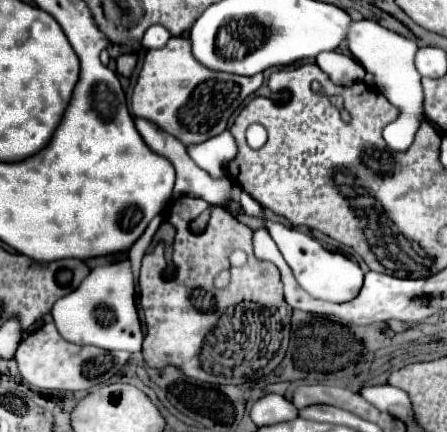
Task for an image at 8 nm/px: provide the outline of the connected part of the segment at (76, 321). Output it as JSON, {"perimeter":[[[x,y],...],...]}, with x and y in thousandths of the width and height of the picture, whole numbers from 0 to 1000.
{"perimeter":[[[266,602],[248,611],[213,616],[199,639],[154,676],[132,690],[114,718],[132,773],[168,796],[204,796],[230,810],[284,810],[311,815],[320,792],[315,745],[302,713],[302,662],[293,606]]]}

